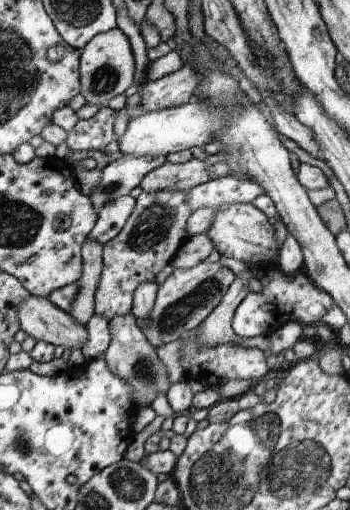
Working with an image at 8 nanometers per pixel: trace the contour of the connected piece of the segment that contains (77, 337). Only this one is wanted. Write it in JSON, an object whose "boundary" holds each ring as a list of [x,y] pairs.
{"boundary":[[[30,295],[18,307],[20,328],[36,341],[60,345],[65,349],[82,348],[87,341],[85,325],[76,322],[47,297]]]}

